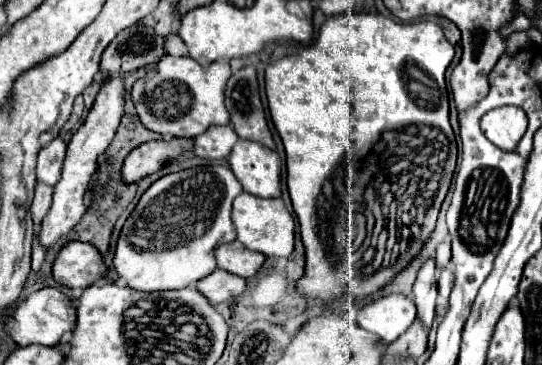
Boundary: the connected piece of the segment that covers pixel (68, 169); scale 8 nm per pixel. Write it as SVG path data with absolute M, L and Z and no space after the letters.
M109 78L103 86L101 92L93 104L93 108L89 110L85 122L79 126L79 130L73 134L73 138L67 144L67 154L65 154L65 164L61 168L61 180L57 182L57 186L53 186L53 204L49 214L43 220L43 230L41 230L41 244L47 248L49 244L53 244L55 240L59 240L61 236L69 234L71 228L81 220L81 216L85 214L85 204L83 204L83 196L89 188L91 176L97 170L99 158L101 154L107 150L107 146L111 144L115 130L121 122L123 116L123 82L119 78Z

